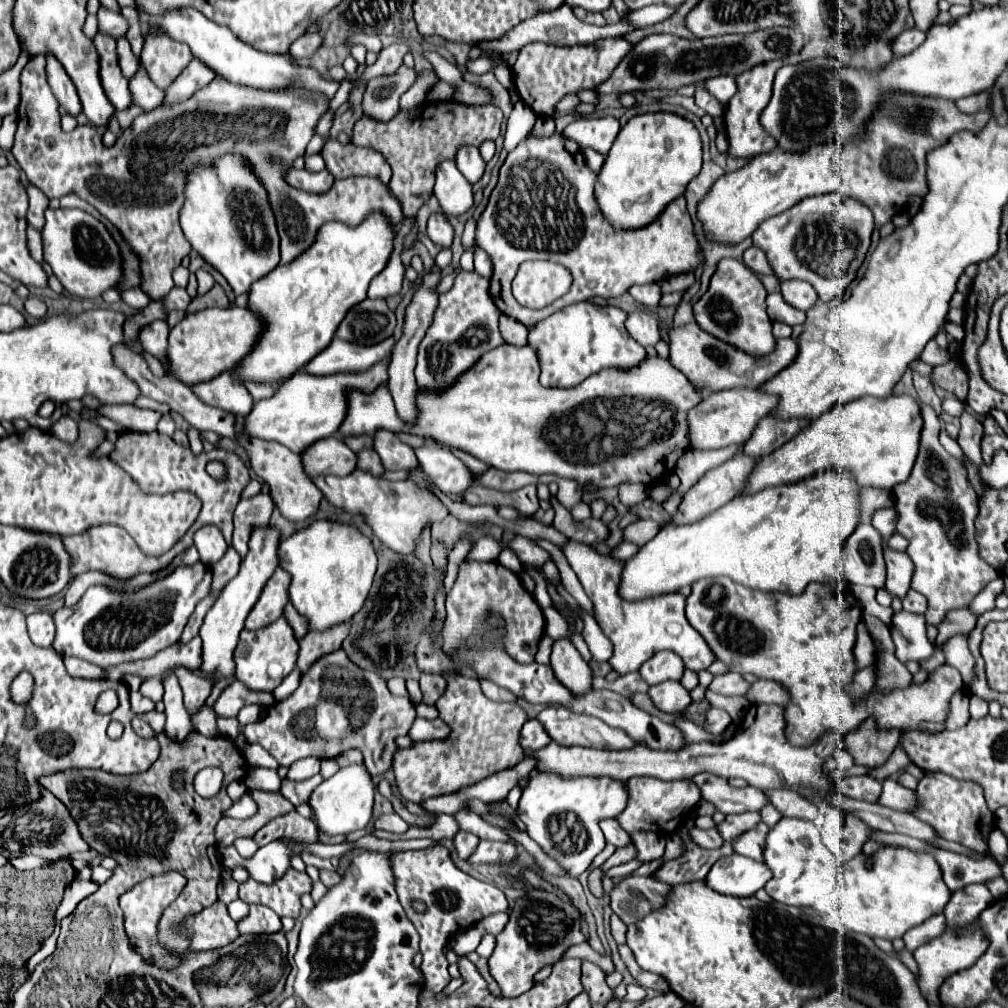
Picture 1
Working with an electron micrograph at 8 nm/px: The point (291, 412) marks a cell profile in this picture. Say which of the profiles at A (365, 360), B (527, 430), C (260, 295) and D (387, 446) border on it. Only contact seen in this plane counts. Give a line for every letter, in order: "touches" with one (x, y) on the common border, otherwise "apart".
A: touches (343, 371)
B: touches (347, 402)
C: touches (288, 377)
D: apart

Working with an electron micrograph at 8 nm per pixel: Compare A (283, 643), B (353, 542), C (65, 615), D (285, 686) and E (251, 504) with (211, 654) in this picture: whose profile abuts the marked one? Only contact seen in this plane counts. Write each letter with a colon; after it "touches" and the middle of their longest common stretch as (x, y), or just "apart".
A: touches (233, 651)
B: touches (278, 550)
C: touches (219, 594)
D: apart
E: touches (250, 535)

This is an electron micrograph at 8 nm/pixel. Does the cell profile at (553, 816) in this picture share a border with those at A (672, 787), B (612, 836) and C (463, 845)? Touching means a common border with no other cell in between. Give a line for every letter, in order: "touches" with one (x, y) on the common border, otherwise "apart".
A: touches (626, 801)
B: touches (601, 828)
C: apart

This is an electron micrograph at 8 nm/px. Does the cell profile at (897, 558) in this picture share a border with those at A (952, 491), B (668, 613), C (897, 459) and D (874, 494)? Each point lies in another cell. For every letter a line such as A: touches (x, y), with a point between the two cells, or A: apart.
A: touches (913, 567)
B: apart
C: apart
D: apart

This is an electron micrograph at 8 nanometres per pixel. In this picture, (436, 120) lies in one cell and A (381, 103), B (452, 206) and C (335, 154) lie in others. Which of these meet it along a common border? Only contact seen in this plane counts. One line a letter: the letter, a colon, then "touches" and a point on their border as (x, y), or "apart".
A: touches (381, 120)
B: touches (435, 172)
C: touches (379, 153)

